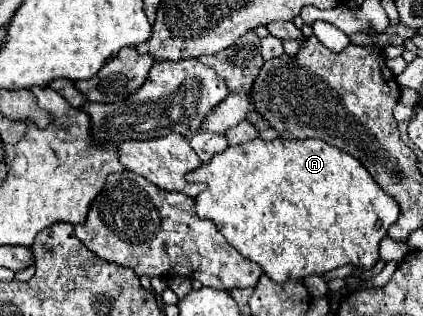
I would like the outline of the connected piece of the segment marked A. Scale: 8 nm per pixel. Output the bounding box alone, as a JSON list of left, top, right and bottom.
[185,138,399,282]

